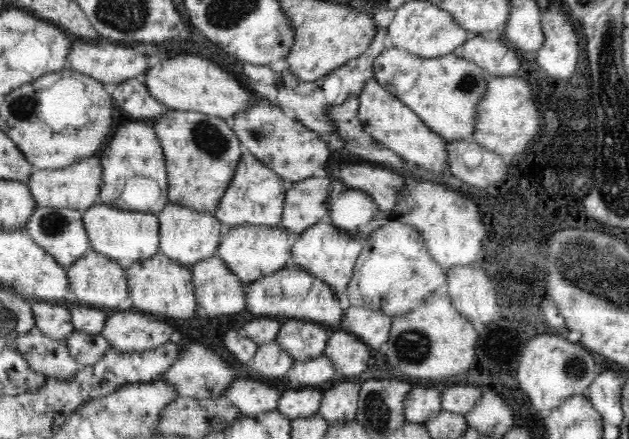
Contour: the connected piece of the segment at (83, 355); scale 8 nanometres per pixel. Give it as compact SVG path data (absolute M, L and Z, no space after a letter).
M76 330L66 337L65 344L78 365L78 371L84 370L86 366L92 366L112 349L101 334L92 335Z

